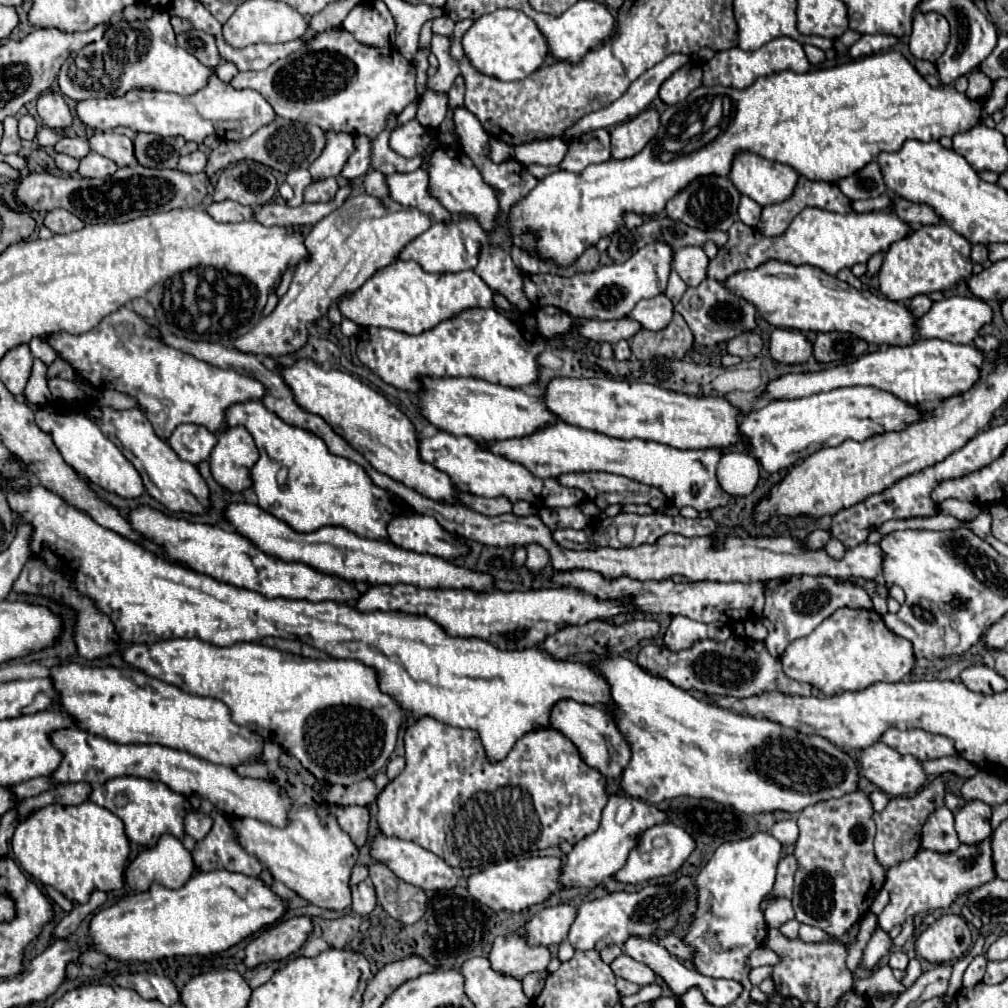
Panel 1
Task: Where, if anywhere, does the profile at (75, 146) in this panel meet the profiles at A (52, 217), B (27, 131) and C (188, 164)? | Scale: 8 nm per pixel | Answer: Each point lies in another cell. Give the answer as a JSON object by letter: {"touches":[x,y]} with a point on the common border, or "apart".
{"A":"apart","B":"apart","C":"apart"}

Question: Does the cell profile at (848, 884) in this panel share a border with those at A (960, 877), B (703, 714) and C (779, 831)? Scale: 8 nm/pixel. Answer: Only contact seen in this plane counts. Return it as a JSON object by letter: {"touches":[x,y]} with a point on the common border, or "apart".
{"A":{"touches":[885,878]},"B":{"touches":[828,799]},"C":{"touches":[798,834]}}

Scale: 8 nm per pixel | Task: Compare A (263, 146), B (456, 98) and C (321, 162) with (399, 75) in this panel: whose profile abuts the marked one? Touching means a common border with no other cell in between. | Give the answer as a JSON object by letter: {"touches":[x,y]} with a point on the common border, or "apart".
{"A":{"touches":[302,121]},"B":"apart","C":{"touches":[340,131]}}

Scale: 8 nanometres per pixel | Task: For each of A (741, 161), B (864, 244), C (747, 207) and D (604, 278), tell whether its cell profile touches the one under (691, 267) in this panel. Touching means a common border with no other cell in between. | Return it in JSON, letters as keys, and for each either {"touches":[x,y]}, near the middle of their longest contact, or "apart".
{"A":"apart","B":{"touches":[706,269]},"C":"apart","D":{"touches":[673,258]}}

